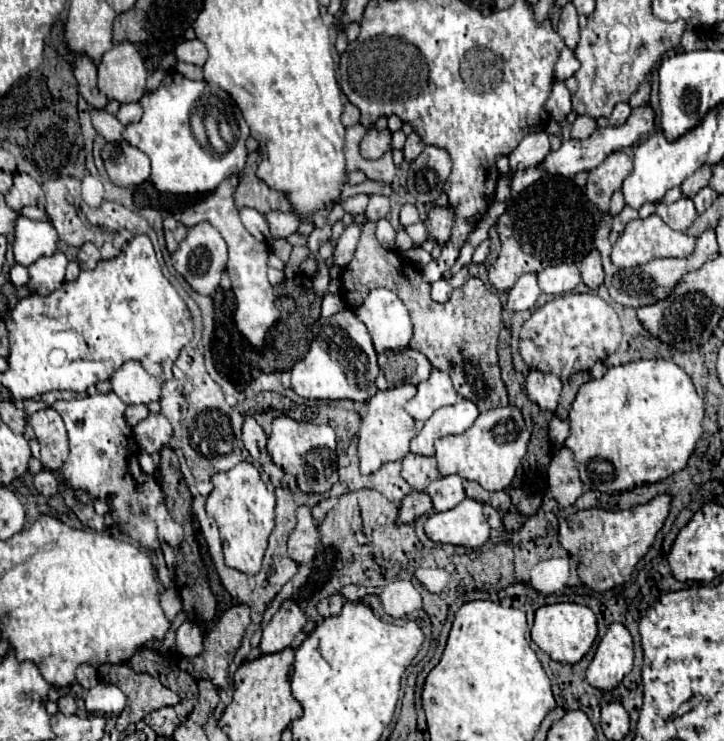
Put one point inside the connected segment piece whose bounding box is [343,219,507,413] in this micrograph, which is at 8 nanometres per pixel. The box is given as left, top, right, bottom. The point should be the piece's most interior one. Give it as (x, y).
(459, 337)

